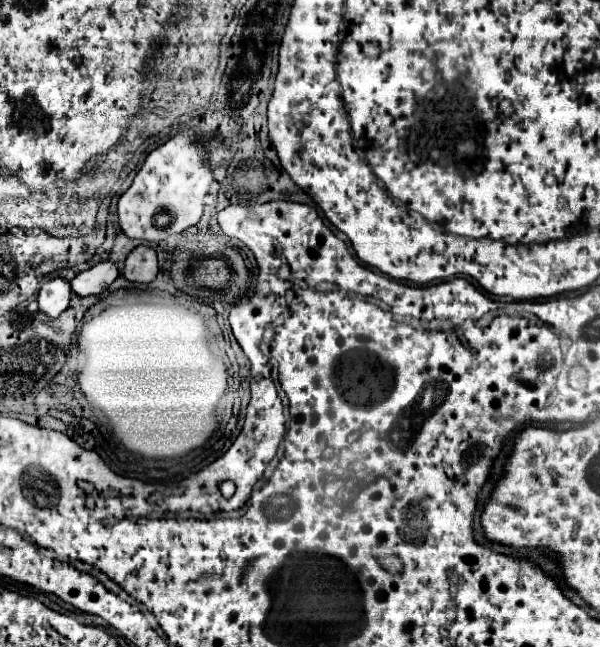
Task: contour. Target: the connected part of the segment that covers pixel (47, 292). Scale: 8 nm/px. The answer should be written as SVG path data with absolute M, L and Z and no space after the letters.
M52 278L48 282L44 282L36 302L38 302L38 310L42 314L46 314L48 318L58 318L70 302L70 282L64 278Z

